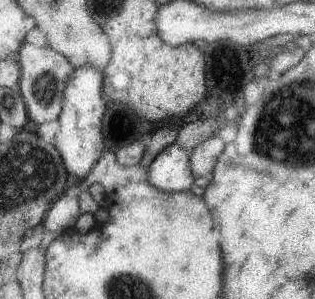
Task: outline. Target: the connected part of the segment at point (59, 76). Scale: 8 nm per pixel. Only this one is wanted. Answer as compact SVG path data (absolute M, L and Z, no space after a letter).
M27 42L19 51L20 86L24 96L31 126L36 127L42 122L56 120L62 111L62 100L67 81L73 76L74 66L63 54L51 47L38 47Z

